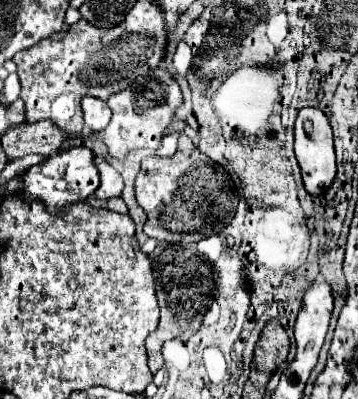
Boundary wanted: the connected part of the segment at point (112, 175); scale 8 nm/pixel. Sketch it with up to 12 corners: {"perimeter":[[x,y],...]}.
{"perimeter":[[97,159],[101,185],[99,199],[119,197],[123,191],[121,175],[105,161]]}

